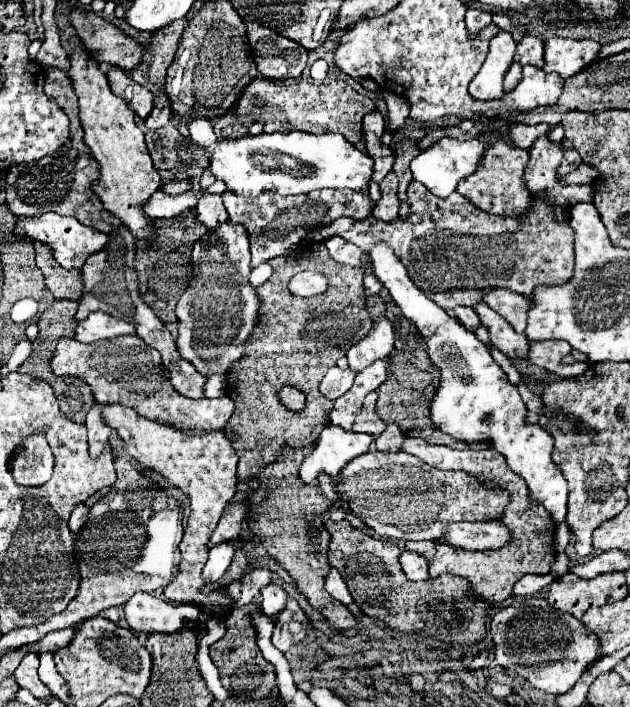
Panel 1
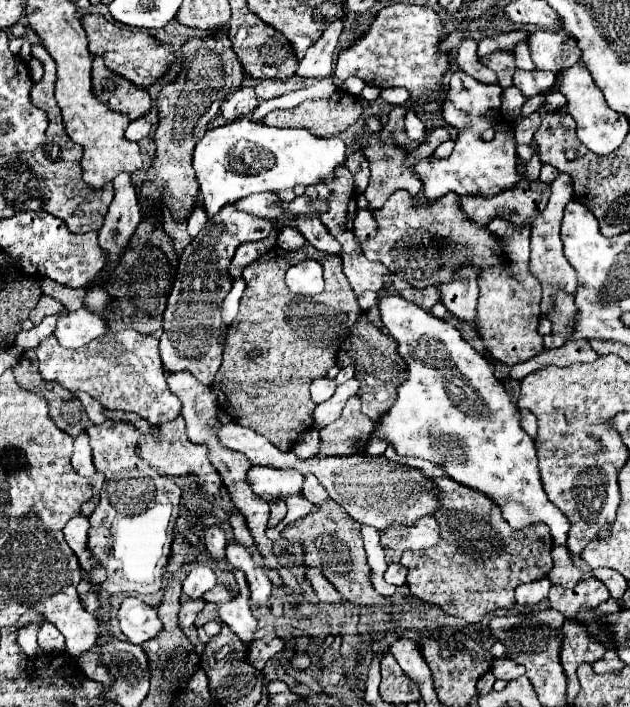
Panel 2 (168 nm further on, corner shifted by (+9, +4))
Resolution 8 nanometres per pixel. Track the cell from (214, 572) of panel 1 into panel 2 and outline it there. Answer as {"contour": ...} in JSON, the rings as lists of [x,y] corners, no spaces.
{"contour":[[[197,562],[197,564],[193,564],[191,572],[183,580],[183,594],[187,594],[189,598],[195,600],[195,598],[201,598],[203,592],[211,590],[215,584],[217,584],[215,572],[209,566],[205,566],[203,562]]]}

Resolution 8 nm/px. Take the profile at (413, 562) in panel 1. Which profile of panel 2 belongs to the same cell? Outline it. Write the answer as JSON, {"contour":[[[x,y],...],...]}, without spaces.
{"contour":[[[389,564],[387,572],[385,572],[385,582],[389,584],[395,584],[395,586],[403,586],[405,584],[405,576],[407,576],[407,570],[401,566],[401,564]]]}

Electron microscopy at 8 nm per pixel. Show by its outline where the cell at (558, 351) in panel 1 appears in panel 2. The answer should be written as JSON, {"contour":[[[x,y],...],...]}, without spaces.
{"contour":[[[499,218],[491,220],[487,228],[491,230],[491,234],[497,234],[501,242],[505,242],[503,258],[509,258],[509,270],[493,266],[493,270],[483,270],[479,274],[479,302],[475,328],[485,342],[485,352],[491,358],[507,366],[515,366],[543,352],[543,336],[537,332],[542,288],[529,270],[531,228],[517,228]]]}

